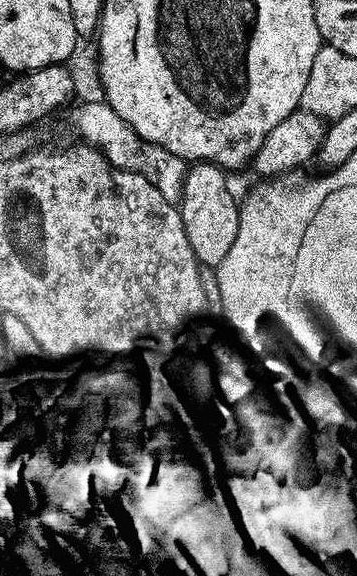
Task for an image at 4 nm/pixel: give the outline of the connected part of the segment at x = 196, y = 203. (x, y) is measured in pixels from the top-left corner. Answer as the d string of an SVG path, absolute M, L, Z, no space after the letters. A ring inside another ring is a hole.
M194 163L186 171L179 205L183 230L187 230L187 242L191 242L191 250L195 250L198 264L206 264L215 269L219 262L223 262L223 258L227 258L227 250L231 250L235 234L239 234L239 200L233 197L229 180L225 176L228 175L216 164Z

